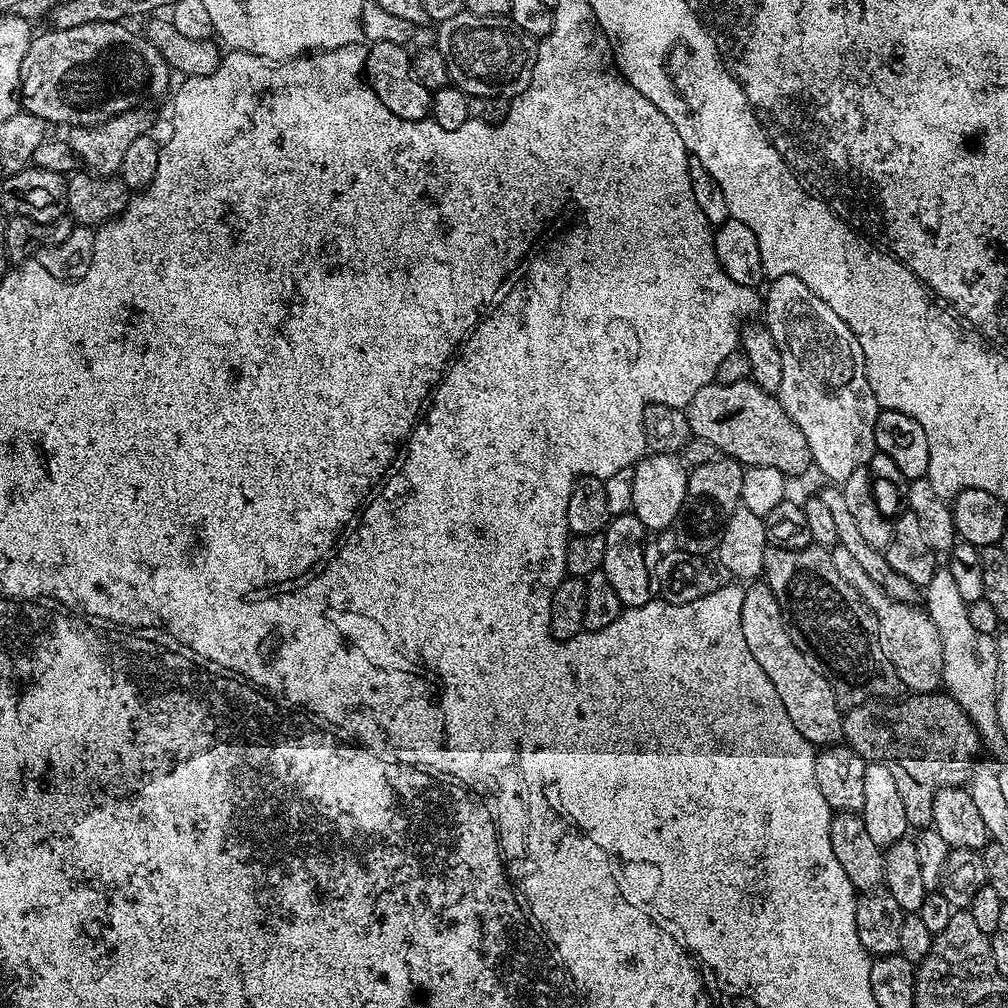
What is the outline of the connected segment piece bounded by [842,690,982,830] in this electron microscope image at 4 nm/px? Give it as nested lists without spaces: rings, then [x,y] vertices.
[[[947,691],[921,692],[905,697],[901,704],[888,704],[892,702],[873,698],[847,709],[842,716],[843,739],[865,761],[888,765],[890,774],[894,774],[909,825],[923,830],[932,823],[937,790],[967,785],[976,758],[972,756],[982,752],[982,741],[971,718]]]

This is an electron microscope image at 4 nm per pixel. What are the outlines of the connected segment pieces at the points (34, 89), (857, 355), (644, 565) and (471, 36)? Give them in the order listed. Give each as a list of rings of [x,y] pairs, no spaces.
[[[94,22],[73,28],[47,30],[28,45],[20,75],[20,99],[23,111],[42,118],[45,124],[55,126],[91,126],[102,117],[112,120],[116,116],[141,107],[151,96],[160,96],[168,88],[168,63],[147,38],[135,36],[124,22]]]
[[[778,276],[767,288],[768,293],[765,291],[762,296],[762,320],[782,358],[782,386],[778,393],[780,405],[786,414],[790,414],[794,426],[802,430],[806,446],[810,446],[815,471],[820,471],[828,479],[825,481],[842,482],[850,478],[854,470],[868,468],[872,456],[877,455],[874,422],[882,409],[874,398],[874,390],[870,390],[862,346],[858,346],[854,330],[850,330],[850,326],[846,326],[846,322],[842,322],[842,318],[838,318],[838,314],[834,314],[834,310],[830,310],[830,306],[826,306],[826,302],[822,302],[822,298],[802,282],[802,278]]]
[[[627,512],[611,517],[602,535],[606,542],[602,571],[606,578],[610,578],[610,586],[614,586],[614,594],[618,594],[621,605],[624,608],[637,608],[657,599],[656,566],[660,562],[662,552],[661,549],[656,549],[656,544],[652,541],[655,539],[650,535],[648,528],[642,526],[639,518]]]
[[[467,10],[454,14],[454,18],[439,21],[434,47],[446,58],[449,81],[467,92],[469,97],[496,96],[501,92],[515,98],[530,86],[536,65],[537,37],[526,34],[508,16],[482,18]]]

